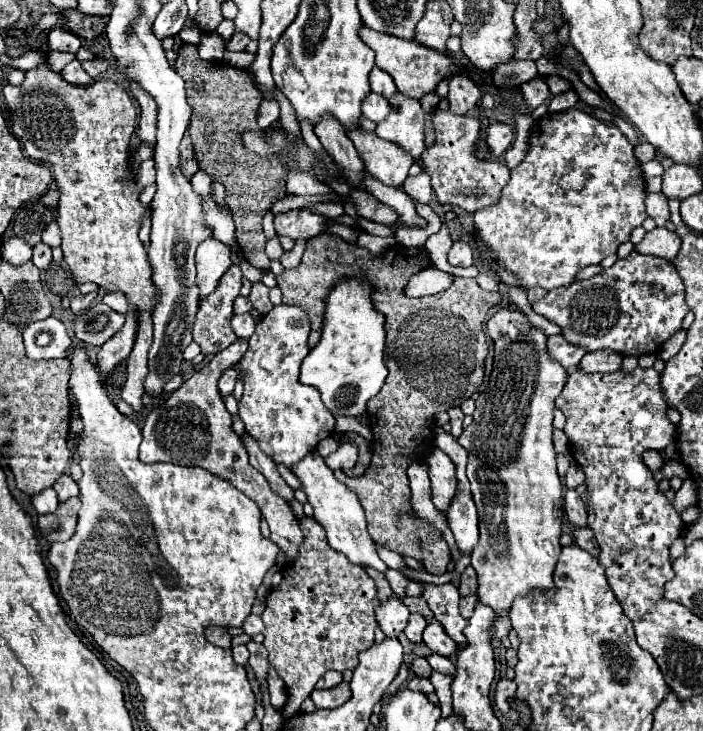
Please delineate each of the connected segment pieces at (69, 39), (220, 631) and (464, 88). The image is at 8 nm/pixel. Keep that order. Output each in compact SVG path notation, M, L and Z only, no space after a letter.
M54 28L48 34L48 46L50 50L60 50L60 52L76 52L80 48L80 38L68 30Z
M210 626L210 628L206 628L204 630L204 636L206 636L206 640L210 642L210 644L214 644L214 646L220 646L220 648L230 648L232 646L232 636L224 630L224 628L220 628L220 626Z
M452 76L450 78L450 92L448 92L448 102L450 102L450 112L452 114L466 114L470 108L476 106L476 102L482 98L482 90L466 76Z

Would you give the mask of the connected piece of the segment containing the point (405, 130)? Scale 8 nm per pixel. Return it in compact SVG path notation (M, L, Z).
M400 92L388 98L390 114L376 126L376 134L384 140L400 144L406 152L418 158L424 150L424 110L420 100Z

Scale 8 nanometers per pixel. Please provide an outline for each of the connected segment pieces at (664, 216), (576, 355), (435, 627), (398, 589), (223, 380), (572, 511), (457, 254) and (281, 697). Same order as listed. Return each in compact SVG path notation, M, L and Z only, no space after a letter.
M662 192L648 194L646 212L658 226L664 226L668 222L668 200L666 200L666 196Z
M562 334L560 336L550 336L548 338L548 352L554 360L558 360L560 364L566 366L568 372L572 372L574 368L578 368L582 356L586 354L584 346L576 346L570 344Z
M430 620L428 626L426 626L426 632L424 632L424 644L436 652L436 654L442 654L442 656L454 656L458 652L458 646L456 642L444 632L442 624L438 620Z
M388 570L388 572L386 572L386 580L390 582L390 586L392 586L392 590L394 590L394 594L396 594L396 596L400 596L400 598L404 598L404 596L406 596L408 580L406 580L406 576L404 576L402 572Z
M228 368L228 370L222 372L222 376L220 376L220 380L218 380L218 388L220 388L220 394L222 394L222 396L226 396L226 394L230 394L230 392L234 390L236 376L238 376L238 372L236 372L234 368Z
M566 490L566 496L564 496L564 512L566 512L566 518L572 526L576 528L584 528L588 526L588 516L586 516L586 506L582 502L582 498L578 496L576 490Z
M454 242L450 254L448 254L448 260L452 266L472 266L474 264L474 250L468 242Z
M268 666L268 690L270 690L270 702L272 702L272 706L278 712L282 712L282 708L284 708L284 704L288 700L288 694L286 694L282 678L278 676L278 672L274 672L272 666Z

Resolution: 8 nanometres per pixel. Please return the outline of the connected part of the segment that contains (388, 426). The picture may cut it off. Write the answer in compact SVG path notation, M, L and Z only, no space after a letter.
M320 234L312 240L308 240L306 252L304 252L302 262L300 262L298 268L284 270L282 274L276 276L276 286L282 290L282 302L306 308L306 312L310 312L312 330L310 330L308 344L310 344L310 348L314 348L314 344L320 342L322 320L324 320L324 310L326 310L326 296L334 288L334 282L340 280L342 276L344 278L366 276L366 280L372 284L372 288L374 288L374 292L372 292L374 310L378 310L386 318L384 330L386 330L386 368L388 368L386 384L382 386L378 396L374 396L368 404L368 426L370 426L372 436L374 436L372 438L374 456L372 456L370 468L366 470L366 474L362 477L348 477L342 470L336 470L334 474L340 482L344 482L350 490L356 492L356 496L358 496L358 500L360 500L360 504L366 512L368 534L372 536L372 540L376 544L382 544L390 550L396 550L398 554L410 556L410 558L418 560L426 568L426 572L440 576L440 574L446 572L446 566L450 562L450 550L448 550L446 540L438 534L428 536L428 540L420 540L414 534L406 534L406 536L400 534L400 528L398 528L400 512L402 510L410 512L410 486L408 486L406 468L412 462L424 462L428 458L430 450L434 448L434 444L432 444L432 440L434 440L432 434L434 434L434 428L436 428L434 416L438 412L448 412L450 408L460 406L462 400L470 398L480 388L482 378L484 378L484 360L486 360L486 354L488 354L488 342L486 342L482 322L486 318L486 312L492 306L502 304L502 294L482 290L474 278L454 278L452 286L444 292L438 292L436 296L406 298L404 296L404 286L408 284L410 276L417 274L424 268L430 268L430 266L432 266L430 256L422 246L420 248L406 248L402 244L394 244L386 252L382 252L378 256L372 256L366 248L348 244L336 234Z

